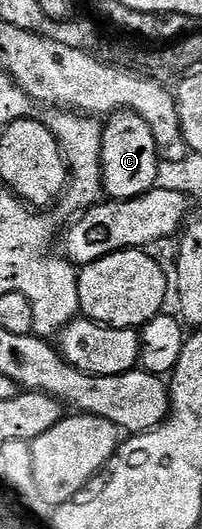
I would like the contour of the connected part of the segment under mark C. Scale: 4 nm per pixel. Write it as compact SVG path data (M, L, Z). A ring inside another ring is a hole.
M112 112L103 124L99 166L103 169L103 191L113 200L132 200L151 191L158 182L159 151L149 122L136 112Z

